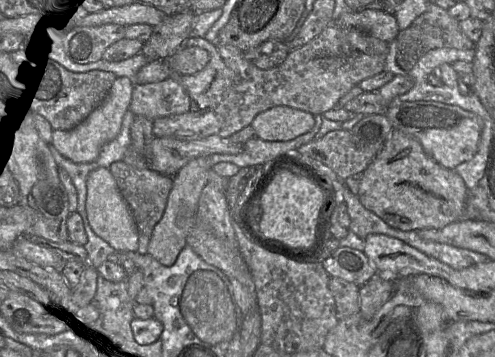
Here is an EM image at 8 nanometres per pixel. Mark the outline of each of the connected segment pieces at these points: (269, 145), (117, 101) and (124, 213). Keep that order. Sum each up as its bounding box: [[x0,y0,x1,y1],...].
[[210,115,321,169],[52,77,134,163],[85,168,139,252]]

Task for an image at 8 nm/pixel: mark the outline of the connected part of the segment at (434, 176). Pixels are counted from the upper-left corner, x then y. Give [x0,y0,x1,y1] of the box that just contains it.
[357,129,468,231]

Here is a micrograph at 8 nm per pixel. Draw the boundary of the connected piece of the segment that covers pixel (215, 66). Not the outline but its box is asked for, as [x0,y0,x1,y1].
[168,35,228,110]

